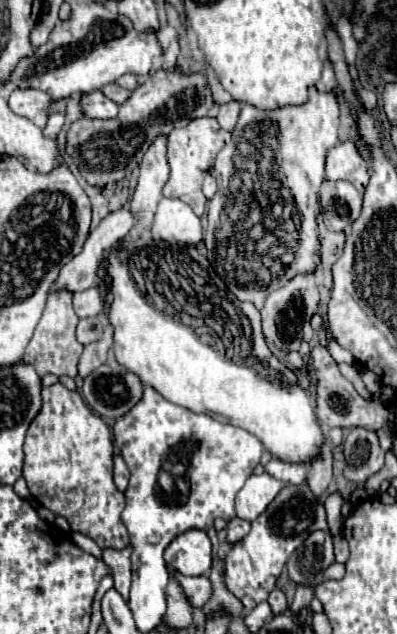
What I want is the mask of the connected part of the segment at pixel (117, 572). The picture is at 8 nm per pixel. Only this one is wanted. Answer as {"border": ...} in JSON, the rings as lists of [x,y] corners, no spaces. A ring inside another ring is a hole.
{"border":[[[132,547],[124,549],[102,549],[102,559],[104,563],[112,569],[114,577],[114,589],[128,601],[128,591],[130,591],[130,553]]]}

